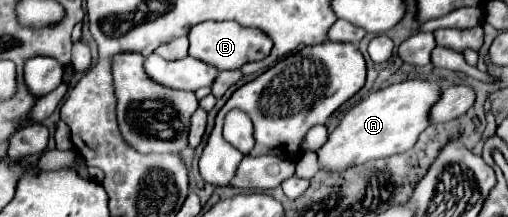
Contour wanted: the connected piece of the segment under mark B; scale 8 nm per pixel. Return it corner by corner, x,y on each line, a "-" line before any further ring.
202,22
190,30
190,56
212,64
218,70
236,70
246,62
262,60
270,52
272,44
268,36
258,32
258,28
242,28
234,22

